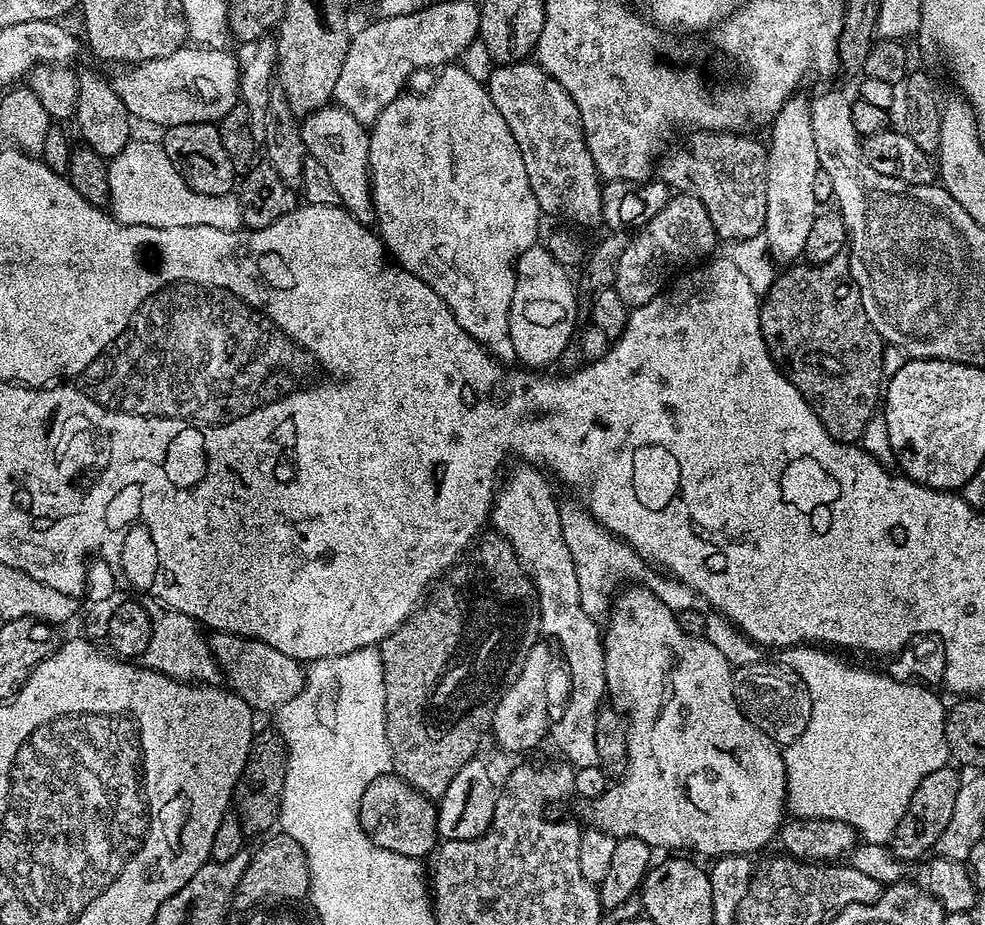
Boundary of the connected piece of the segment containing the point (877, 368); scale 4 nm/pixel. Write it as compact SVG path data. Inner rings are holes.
M847 255L836 256L825 264L800 262L785 267L762 298L760 329L772 360L808 399L824 429L835 440L859 442L866 430L866 422L877 415L882 400L882 385L886 380L882 366L885 342L878 330L874 330L870 318L866 318L862 294L850 274Z

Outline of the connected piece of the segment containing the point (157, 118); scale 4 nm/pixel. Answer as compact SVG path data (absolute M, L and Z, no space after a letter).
M185 46L166 58L143 60L117 72L120 73L111 77L110 83L122 98L129 117L160 124L161 129L219 122L240 95L240 65L237 57L224 48Z

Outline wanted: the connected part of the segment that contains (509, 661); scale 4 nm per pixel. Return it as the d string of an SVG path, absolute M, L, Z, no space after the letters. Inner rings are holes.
M495 539L477 550L476 560L463 561L464 576L468 580L441 579L406 622L378 645L386 686L384 717L386 738L392 751L392 768L395 775L401 776L433 802L446 794L446 786L450 786L454 774L479 753L476 751L484 735L487 737L492 731L502 694L506 694L518 674L522 674L526 654L530 654L542 636L540 603L532 578L508 541Z

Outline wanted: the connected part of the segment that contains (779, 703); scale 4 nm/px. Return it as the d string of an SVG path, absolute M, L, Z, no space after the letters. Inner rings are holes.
M779 662L748 664L732 673L732 685L740 709L758 730L762 730L775 744L787 746L806 730L812 713L812 695L802 678Z

